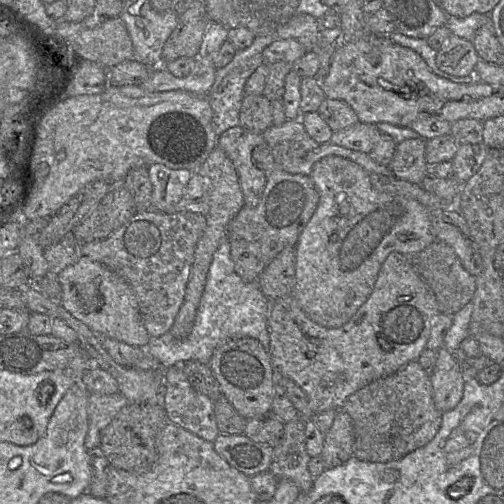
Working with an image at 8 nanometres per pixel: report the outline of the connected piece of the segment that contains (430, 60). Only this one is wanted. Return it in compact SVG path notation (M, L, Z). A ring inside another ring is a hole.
M397 31L388 35L389 38L404 47L410 48L417 52L426 62L430 70L441 78L445 78L455 83L469 84L477 80L474 74L470 74L464 77L457 77L450 75L438 68L436 63L437 51L434 50L429 44L427 39L424 38L413 38Z

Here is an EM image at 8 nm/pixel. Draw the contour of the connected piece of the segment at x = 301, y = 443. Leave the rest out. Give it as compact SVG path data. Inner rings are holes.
M305 419L284 424L284 434L274 446L269 471L279 479L293 481L301 492L309 491L314 477L308 470L310 456L305 449Z

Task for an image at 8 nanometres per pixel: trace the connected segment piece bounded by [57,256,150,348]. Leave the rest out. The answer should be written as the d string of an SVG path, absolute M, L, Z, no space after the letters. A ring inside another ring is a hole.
M82 256L57 275L62 288L61 305L77 320L101 337L146 348L150 335L142 321L135 294L129 283L106 266Z

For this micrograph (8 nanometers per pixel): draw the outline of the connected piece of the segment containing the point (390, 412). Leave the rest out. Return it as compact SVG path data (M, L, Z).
M413 360L408 362L406 365L404 365L401 369L399 369L396 373L378 379L374 382L371 382L370 384L364 386L360 390L356 391L355 393L351 394L346 401L344 402L342 409L349 414L349 416L353 420L354 425L354 457L361 461L365 462L374 462L374 463L385 463L390 462L394 460L398 460L407 454L417 450L418 448L421 448L428 444L437 434L440 426L441 426L441 414L434 402L433 397L433 388L432 383L430 380L430 375L427 374L421 365L419 364L418 360Z

